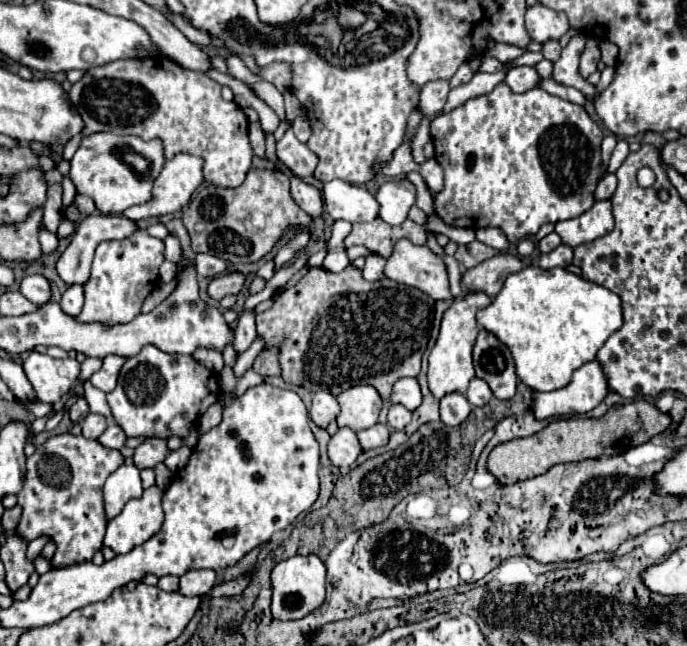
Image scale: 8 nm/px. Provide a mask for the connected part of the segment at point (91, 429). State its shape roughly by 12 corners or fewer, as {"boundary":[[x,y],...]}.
{"boundary":[[89,414],[83,422],[85,438],[99,438],[107,428],[105,416]]}

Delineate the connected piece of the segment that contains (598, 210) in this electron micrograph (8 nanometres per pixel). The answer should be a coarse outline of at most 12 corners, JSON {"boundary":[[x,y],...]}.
{"boundary":[[611,200],[579,218],[557,222],[563,244],[575,248],[611,232]]}

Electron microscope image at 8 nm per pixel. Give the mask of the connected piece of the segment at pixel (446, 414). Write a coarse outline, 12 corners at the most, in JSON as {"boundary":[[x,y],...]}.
{"boundary":[[463,394],[441,398],[441,420],[459,426],[467,420],[471,404]]}

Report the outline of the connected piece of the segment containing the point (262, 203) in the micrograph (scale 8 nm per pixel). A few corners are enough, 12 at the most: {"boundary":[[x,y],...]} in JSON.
{"boundary":[[277,168],[183,208],[197,254],[257,262],[311,224]]}

